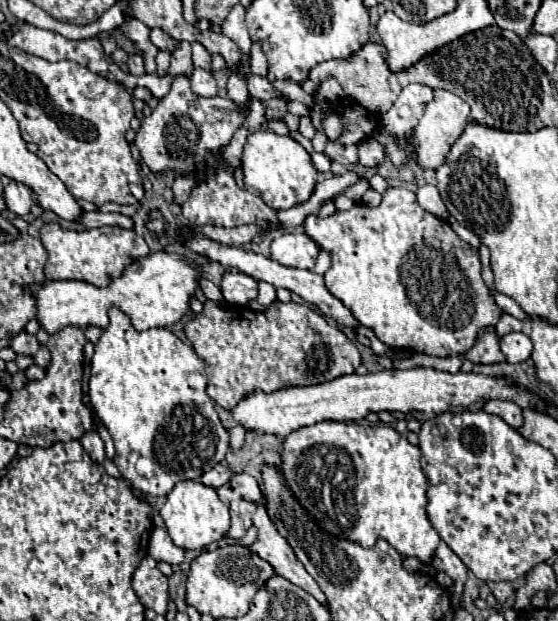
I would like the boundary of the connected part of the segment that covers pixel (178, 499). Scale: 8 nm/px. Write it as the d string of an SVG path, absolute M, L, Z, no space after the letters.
M183 480L167 494L163 508L159 510L167 532L175 546L185 550L201 550L211 542L221 540L229 530L229 508L219 500L215 488L209 488L197 480Z

